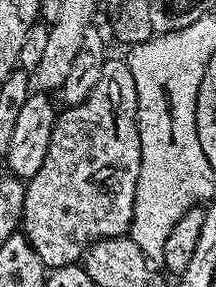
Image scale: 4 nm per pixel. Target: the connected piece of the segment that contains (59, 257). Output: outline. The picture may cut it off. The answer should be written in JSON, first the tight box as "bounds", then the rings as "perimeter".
{"bounds":[21,57,140,267],"perimeter":[[[108,57],[101,68],[101,80],[97,80],[87,99],[58,111],[53,136],[49,140],[49,152],[45,152],[45,164],[41,164],[37,176],[27,182],[21,230],[37,256],[41,256],[44,267],[76,265],[84,250],[97,240],[124,237],[131,229],[140,172],[137,84],[133,84],[133,72],[124,59],[122,62],[119,58]]]}

